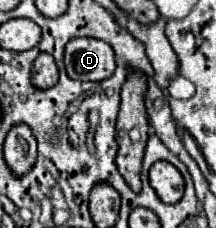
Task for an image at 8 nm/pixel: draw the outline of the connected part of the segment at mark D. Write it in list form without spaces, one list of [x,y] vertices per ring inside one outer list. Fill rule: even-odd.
[[[78,37],[66,45],[64,63],[68,77],[78,81],[104,81],[116,69],[114,51],[106,41]]]

